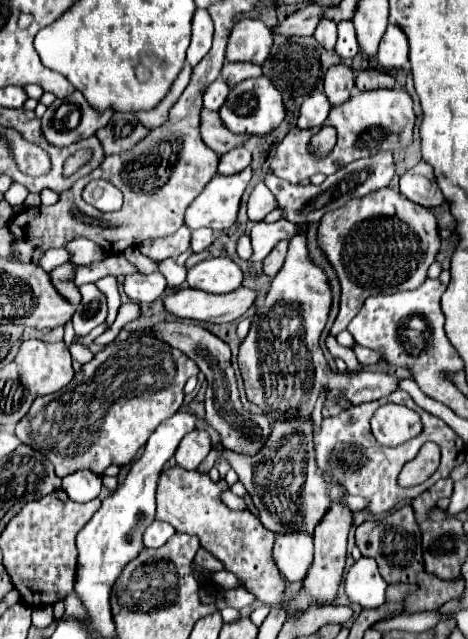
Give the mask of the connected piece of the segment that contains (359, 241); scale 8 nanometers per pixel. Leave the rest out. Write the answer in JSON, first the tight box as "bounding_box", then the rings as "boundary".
{"bounding_box":[318,188,440,336],"boundary":[[[380,188],[328,212],[320,222],[318,238],[342,284],[340,314],[332,326],[334,336],[350,324],[368,296],[418,288],[440,250],[434,214],[392,188]]]}

